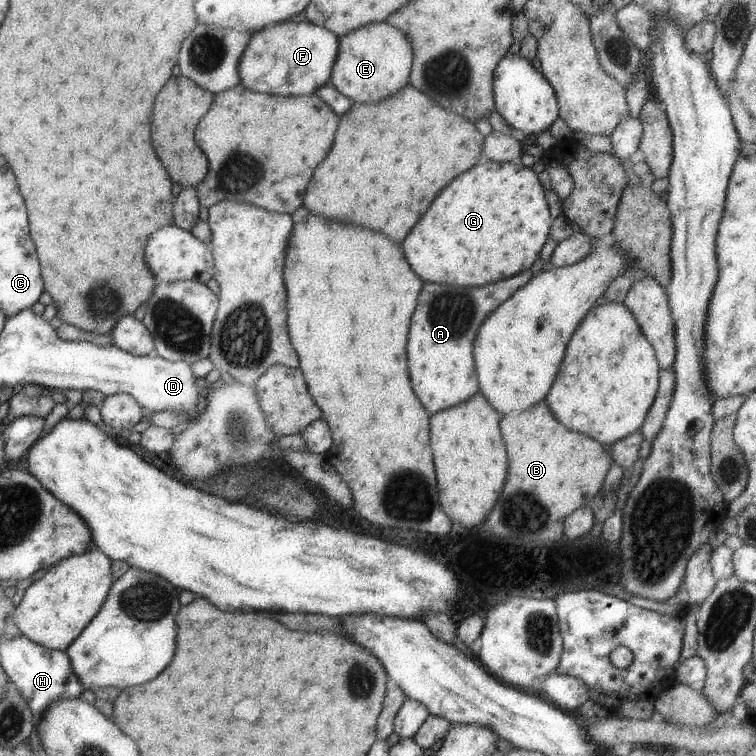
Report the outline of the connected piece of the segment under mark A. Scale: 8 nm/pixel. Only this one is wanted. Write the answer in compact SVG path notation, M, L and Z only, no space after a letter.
M529 269L481 288L423 284L407 334L407 370L415 396L433 414L455 406L478 392L472 344L488 312L515 294L531 278Z

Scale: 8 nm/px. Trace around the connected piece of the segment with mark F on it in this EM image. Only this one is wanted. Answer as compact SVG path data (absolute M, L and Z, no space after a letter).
M301 19L299 22L285 21L270 28L263 27L249 37L239 57L237 72L239 82L247 90L295 96L311 94L317 86L329 78L338 51L337 36L321 25Z

